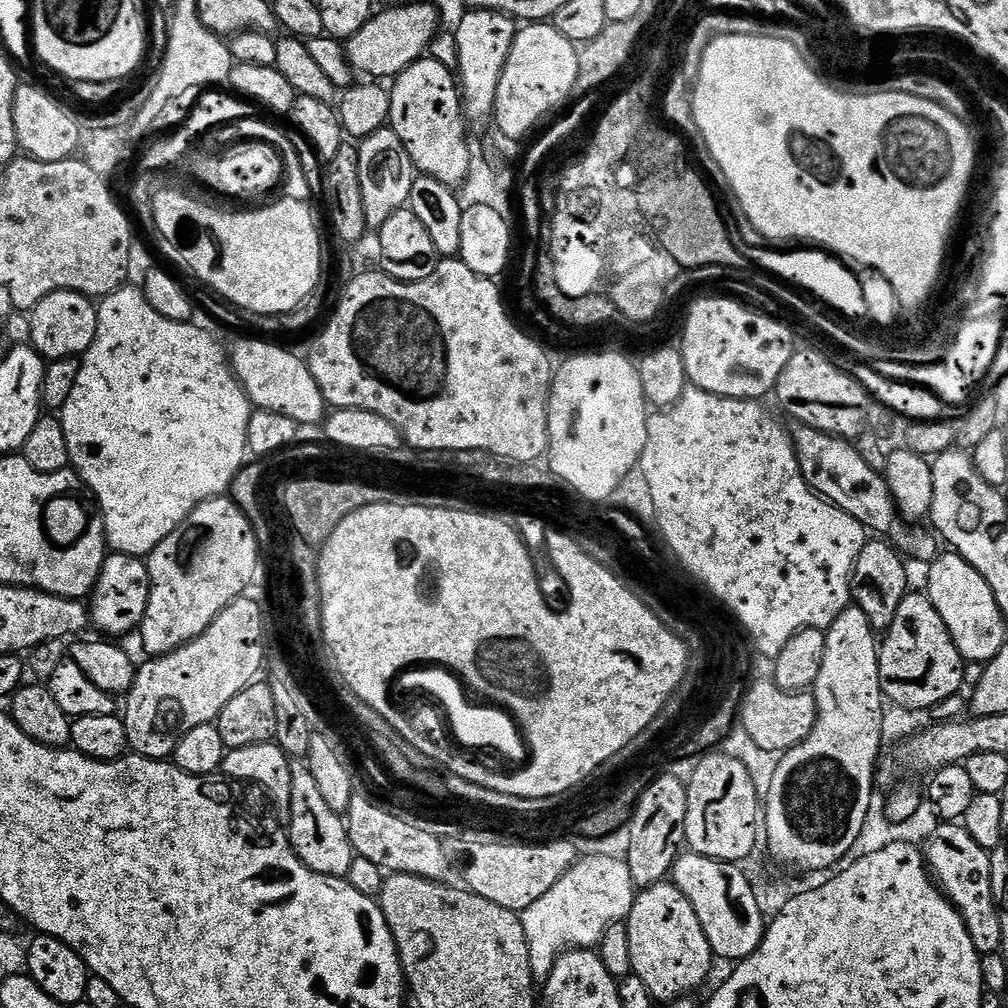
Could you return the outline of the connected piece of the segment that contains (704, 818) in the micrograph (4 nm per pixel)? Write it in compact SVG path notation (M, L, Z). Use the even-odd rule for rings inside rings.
M713 750L699 757L695 764L692 780L687 781L687 847L706 858L740 864L756 848L758 821L762 816L762 796L756 793L752 772L738 757L727 756L724 750Z

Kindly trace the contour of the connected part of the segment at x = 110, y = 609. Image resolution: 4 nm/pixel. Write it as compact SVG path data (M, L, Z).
M121 552L105 555L100 577L90 597L91 627L108 638L120 638L116 636L124 636L127 632L135 633L146 614L149 598L150 574L147 563L141 557Z

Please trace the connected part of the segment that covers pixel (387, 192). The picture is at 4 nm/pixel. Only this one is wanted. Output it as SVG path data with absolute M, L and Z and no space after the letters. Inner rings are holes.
M390 126L359 141L358 147L358 182L362 182L362 210L366 210L369 229L379 230L386 218L390 218L390 214L407 205L418 169L402 138L398 138L398 134Z

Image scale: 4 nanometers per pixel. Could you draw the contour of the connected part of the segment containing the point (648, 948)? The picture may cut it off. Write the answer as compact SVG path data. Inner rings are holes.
M671 882L637 891L627 921L632 974L642 980L653 1001L685 999L712 972L712 947L702 934L694 906Z

